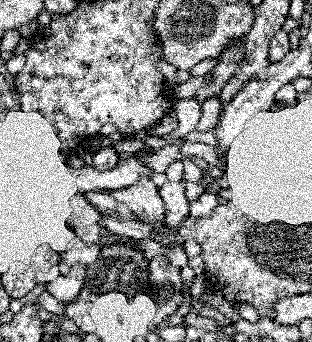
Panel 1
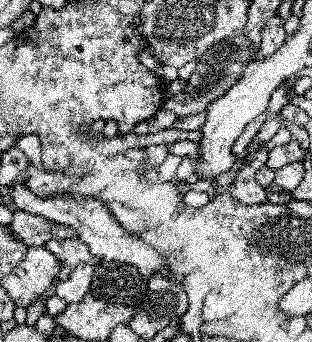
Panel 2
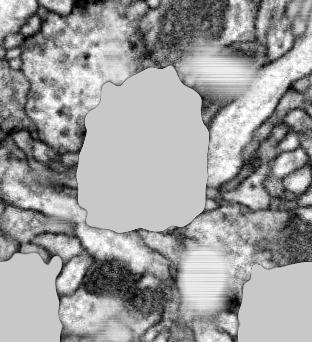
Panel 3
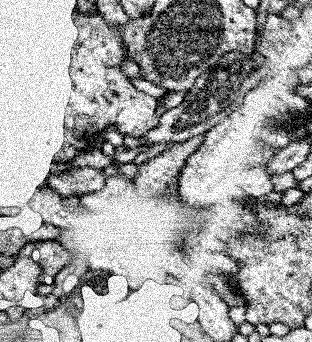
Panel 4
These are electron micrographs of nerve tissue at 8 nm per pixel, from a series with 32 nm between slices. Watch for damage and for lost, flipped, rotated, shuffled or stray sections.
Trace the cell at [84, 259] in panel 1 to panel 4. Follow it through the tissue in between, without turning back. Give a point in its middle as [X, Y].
[51, 256]

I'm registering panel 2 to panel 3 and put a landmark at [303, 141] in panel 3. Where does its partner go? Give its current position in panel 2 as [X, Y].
[296, 135]

